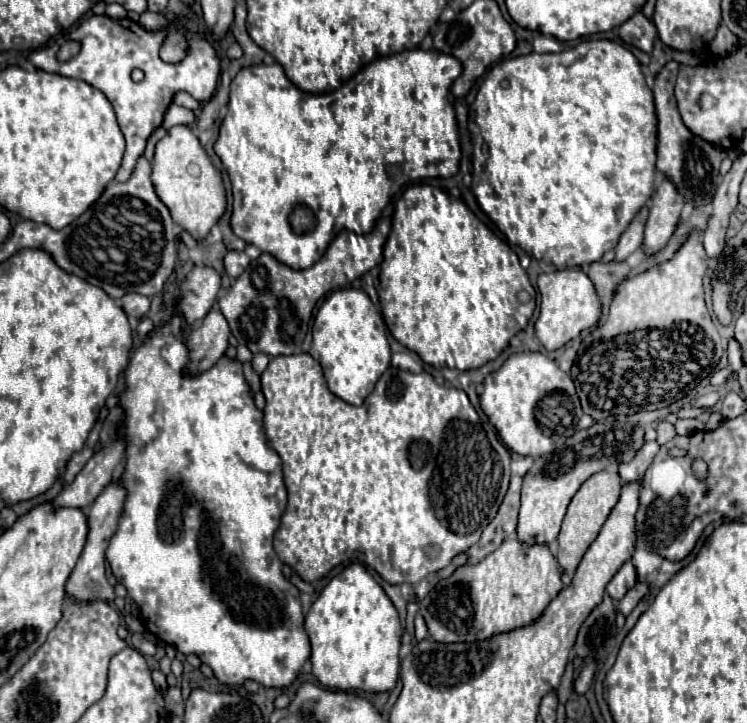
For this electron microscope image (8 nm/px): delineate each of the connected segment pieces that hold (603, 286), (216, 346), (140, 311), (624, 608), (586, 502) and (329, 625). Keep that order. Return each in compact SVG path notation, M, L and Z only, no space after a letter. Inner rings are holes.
M622 261L622 263L592 263L590 265L590 271L588 271L588 277L592 279L594 287L596 287L596 293L602 297L602 299L608 299L612 297L612 289L618 281L622 281L626 275L630 273L630 267Z
M212 307L202 323L190 331L188 349L190 349L190 371L200 373L210 369L228 347L228 321L218 307Z
M126 293L120 299L120 305L122 305L122 309L126 311L128 317L142 319L148 313L148 309L150 309L150 297L140 295L140 293Z
M638 583L634 589L630 589L630 591L626 593L624 599L620 599L620 603L618 603L616 609L618 609L622 615L628 615L628 613L638 605L638 601L646 595L646 591L648 591L648 585L646 585L646 583Z
M600 471L600 473L594 473L594 477L586 479L582 483L582 487L578 489L578 493L572 497L572 501L568 505L568 513L562 521L562 529L558 535L558 553L556 553L556 559L566 573L572 575L576 571L586 549L596 539L596 535L602 529L604 521L608 519L610 511L618 503L620 489L622 489L622 481L616 471Z
M350 563L342 569L318 595L318 599L312 603L310 613L306 615L306 633L312 643L310 663L314 677L330 689L350 691L350 689L362 689L368 693L378 691L390 691L394 689L398 681L398 669L400 669L400 637L402 637L402 625L396 607L384 593L384 589L374 581L374 577L368 573L368 569L360 563Z

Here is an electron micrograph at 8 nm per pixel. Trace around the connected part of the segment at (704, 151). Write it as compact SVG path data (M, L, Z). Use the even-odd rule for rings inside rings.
M668 61L658 75L654 77L654 101L656 101L656 115L658 115L658 171L672 179L678 189L682 191L684 199L692 205L704 205L710 197L714 197L716 191L716 177L722 159L726 157L726 151L718 145L712 145L704 141L702 137L694 135L680 119L678 105L674 99L674 83L676 83L678 63Z

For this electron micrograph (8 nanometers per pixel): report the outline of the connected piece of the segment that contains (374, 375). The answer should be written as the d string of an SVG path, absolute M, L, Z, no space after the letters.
M340 289L322 301L314 317L312 347L320 357L328 389L352 405L360 405L372 393L378 377L388 369L392 355L382 313L358 289Z

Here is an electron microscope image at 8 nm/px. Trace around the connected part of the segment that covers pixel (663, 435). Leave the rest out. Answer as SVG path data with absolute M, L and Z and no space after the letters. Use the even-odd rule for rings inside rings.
M668 421L660 423L660 425L658 425L658 443L666 443L666 441L670 441L672 437L676 437L674 425L668 423Z

